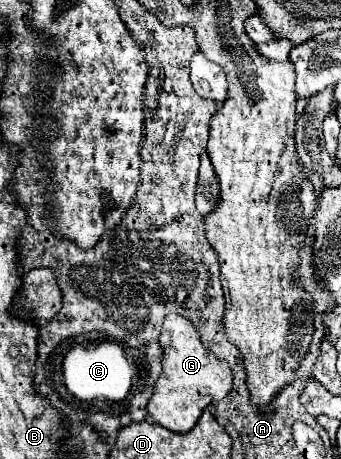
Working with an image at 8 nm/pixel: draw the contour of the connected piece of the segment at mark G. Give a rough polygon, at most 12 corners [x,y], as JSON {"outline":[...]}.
{"outline":[[166,317],[148,415],[184,433],[230,393],[226,361]]}

